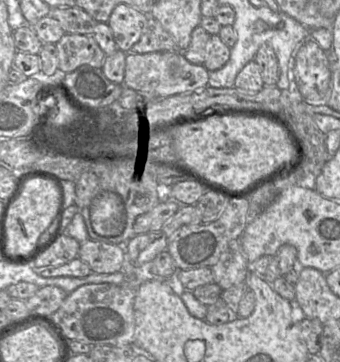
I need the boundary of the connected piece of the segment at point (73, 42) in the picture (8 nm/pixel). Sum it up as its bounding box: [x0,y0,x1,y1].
[55,33,106,73]

